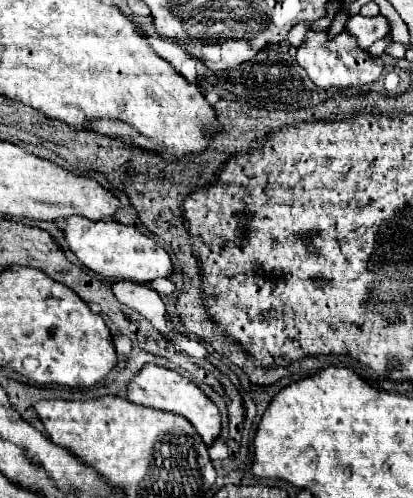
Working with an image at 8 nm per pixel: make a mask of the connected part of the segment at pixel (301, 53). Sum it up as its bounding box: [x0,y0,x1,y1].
[297,32,381,90]

